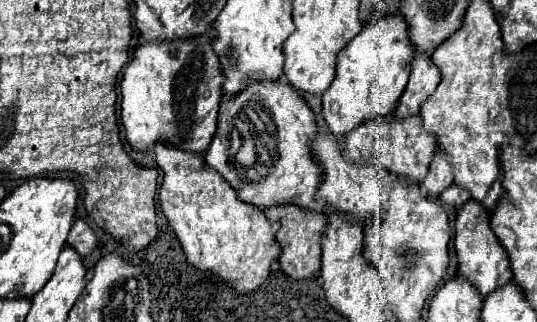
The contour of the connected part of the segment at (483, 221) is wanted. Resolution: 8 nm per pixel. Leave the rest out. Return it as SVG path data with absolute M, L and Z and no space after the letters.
M470 199L470 201L466 201L462 205L462 209L458 211L458 217L456 217L456 239L454 239L454 245L456 245L458 263L460 263L458 271L470 279L470 283L478 289L480 295L486 297L496 287L506 285L508 281L512 281L510 261L506 257L506 249L502 249L502 243L498 241L498 237L490 229L490 215L482 207L482 203Z

